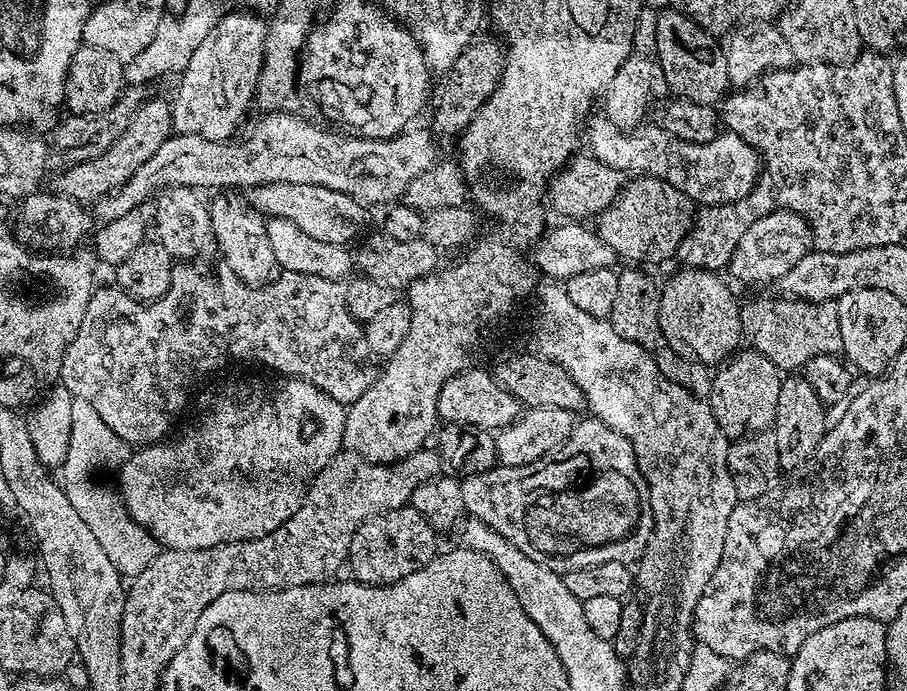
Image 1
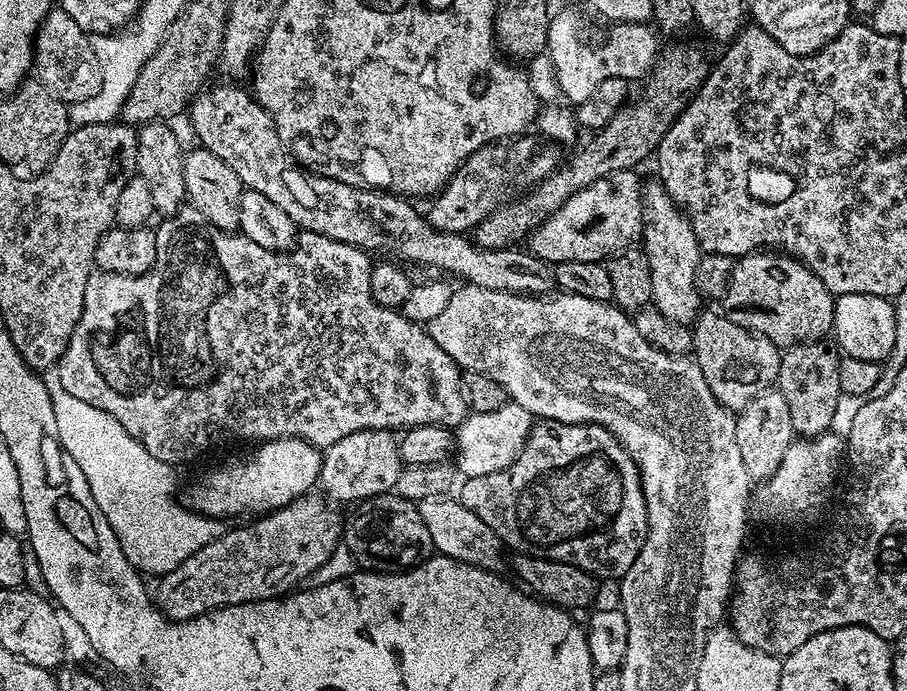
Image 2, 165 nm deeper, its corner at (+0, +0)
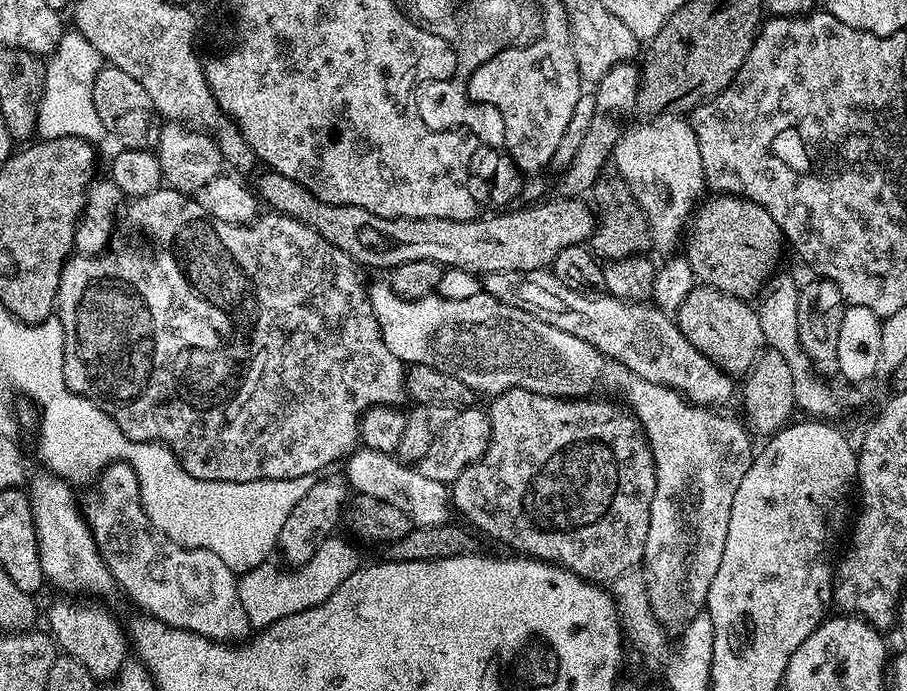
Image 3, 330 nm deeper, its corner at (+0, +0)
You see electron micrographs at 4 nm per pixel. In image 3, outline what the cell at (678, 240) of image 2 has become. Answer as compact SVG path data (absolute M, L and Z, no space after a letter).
M665 114L645 121L621 131L611 163L614 168L616 164L615 171L630 186L630 194L646 214L652 248L668 254L679 240L681 243L698 201L706 192L702 150L698 150L695 127L683 115Z

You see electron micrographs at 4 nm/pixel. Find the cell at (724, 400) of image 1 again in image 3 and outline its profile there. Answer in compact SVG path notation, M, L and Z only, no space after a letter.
M695 286L674 313L676 325L691 344L733 378L743 377L766 347L759 311L749 301L739 300L711 286Z

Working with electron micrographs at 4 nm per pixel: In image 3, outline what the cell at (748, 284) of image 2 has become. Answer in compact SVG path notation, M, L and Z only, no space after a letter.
M723 194L709 195L697 207L686 232L686 244L687 240L686 257L695 279L747 301L761 295L784 244L786 248L784 233L766 209L742 196Z

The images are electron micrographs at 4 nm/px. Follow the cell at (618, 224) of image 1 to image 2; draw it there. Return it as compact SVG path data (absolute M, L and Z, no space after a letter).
M635 171L615 172L578 190L530 237L532 255L549 266L562 262L600 262L635 245L644 230L642 180Z

